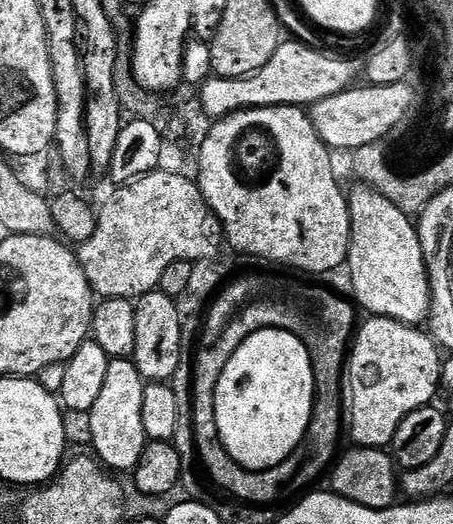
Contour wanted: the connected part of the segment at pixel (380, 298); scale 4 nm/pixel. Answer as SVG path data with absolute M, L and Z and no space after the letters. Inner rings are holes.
M366 186L352 187L347 196L347 205L351 215L351 248L347 252L346 267L351 268L354 303L371 316L384 316L412 326L422 325L431 314L431 283L427 277L427 263L421 250L419 230L412 217L397 210L389 198Z

